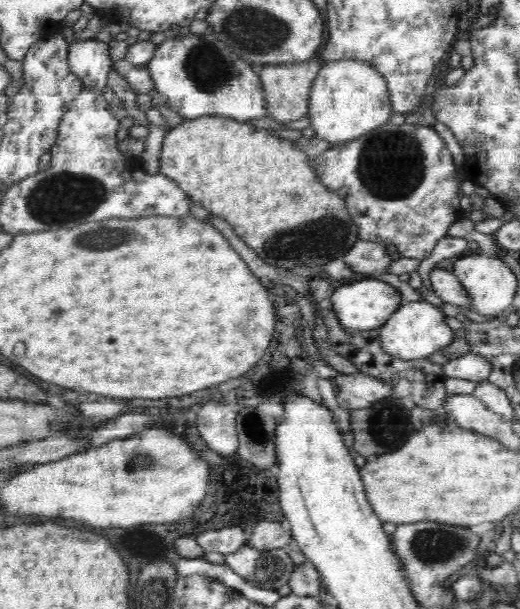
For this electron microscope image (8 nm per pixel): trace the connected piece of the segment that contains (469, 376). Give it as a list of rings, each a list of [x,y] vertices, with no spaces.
[[[471,352],[462,354],[441,365],[444,374],[449,378],[461,378],[477,382],[486,380],[492,369],[489,360],[480,354]]]

